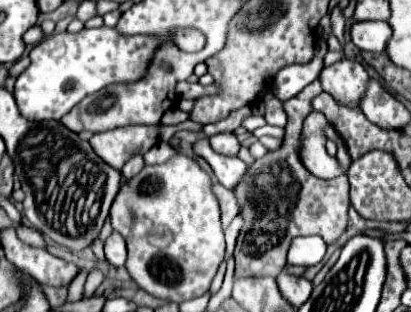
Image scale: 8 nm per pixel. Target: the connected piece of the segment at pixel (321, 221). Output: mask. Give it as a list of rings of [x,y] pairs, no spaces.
[[[316,79],[284,103],[288,123],[284,127],[286,139],[282,147],[278,151],[270,151],[262,159],[256,159],[256,163],[250,165],[242,183],[234,191],[244,217],[244,227],[234,251],[238,277],[276,277],[286,265],[286,253],[292,239],[298,235],[320,235],[324,241],[336,241],[346,231],[350,207],[348,177],[340,175],[330,181],[316,179],[298,157],[302,123],[312,113],[312,99],[320,93],[322,85]]]

